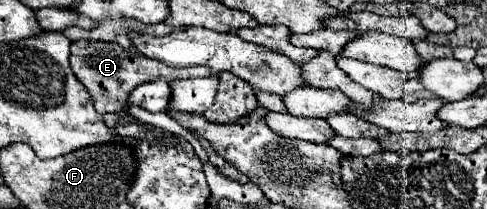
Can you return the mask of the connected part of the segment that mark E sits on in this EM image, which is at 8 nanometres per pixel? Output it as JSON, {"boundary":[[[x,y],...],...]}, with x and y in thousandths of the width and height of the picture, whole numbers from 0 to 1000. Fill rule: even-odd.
{"boundary":[[[156,191],[144,220],[144,316],[156,354],[156,373],[177,411],[185,440],[197,526],[205,545],[218,536],[246,536],[263,498],[267,440],[287,411],[292,392],[304,392],[312,373],[337,373],[345,392],[374,383],[374,373],[411,373],[435,354],[423,316],[394,316],[394,325],[361,325],[345,316],[337,297],[300,278],[300,268],[271,268],[259,239],[251,239],[242,211],[222,201],[181,201],[181,191]]]}

